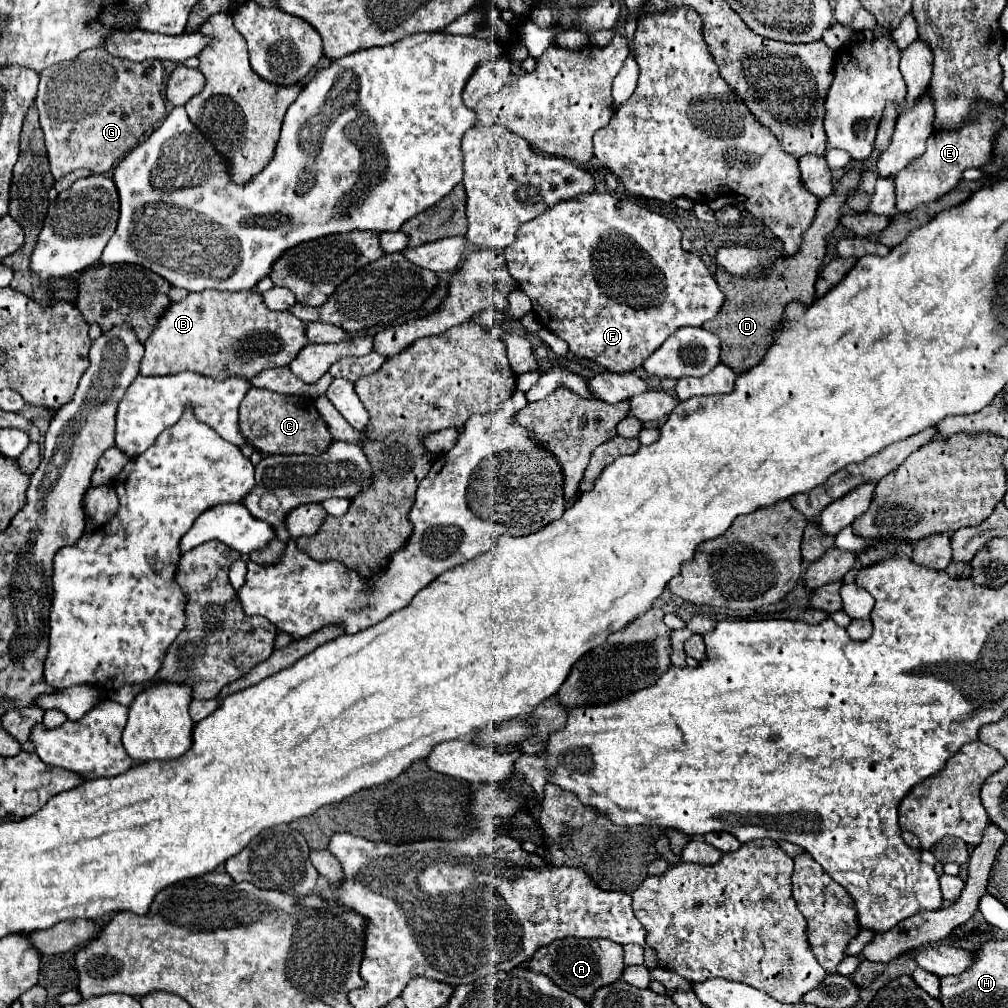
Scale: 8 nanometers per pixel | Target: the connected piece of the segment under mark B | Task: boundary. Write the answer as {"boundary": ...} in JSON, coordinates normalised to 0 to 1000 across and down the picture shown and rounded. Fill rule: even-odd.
{"boundary":[[[249,287],[249,289],[237,289],[237,291],[217,291],[217,289],[199,289],[199,291],[188,291],[182,299],[178,301],[170,301],[166,305],[166,309],[160,313],[160,316],[156,318],[156,322],[152,324],[150,332],[146,334],[144,338],[144,352],[142,352],[142,358],[140,358],[140,370],[142,372],[174,372],[174,370],[180,370],[180,368],[191,368],[191,370],[199,370],[203,374],[209,374],[209,376],[225,376],[225,374],[241,374],[241,376],[251,376],[255,370],[263,368],[263,366],[271,366],[271,364],[283,364],[287,362],[293,352],[307,340],[303,328],[301,328],[303,320],[299,316],[295,316],[293,313],[285,311],[285,309],[269,309],[265,307],[265,303],[261,301],[261,295],[255,287]]]}

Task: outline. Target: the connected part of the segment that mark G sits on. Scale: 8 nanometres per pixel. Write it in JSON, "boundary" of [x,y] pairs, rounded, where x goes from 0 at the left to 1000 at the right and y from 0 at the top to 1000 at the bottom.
{"boundary":[[[98,47],[96,49],[86,49],[82,51],[76,59],[68,61],[68,63],[59,63],[55,66],[49,66],[47,70],[41,70],[41,80],[39,80],[39,94],[37,94],[37,110],[39,110],[39,124],[41,124],[41,130],[43,130],[43,136],[45,136],[45,148],[47,148],[47,158],[49,158],[49,168],[51,168],[51,174],[53,178],[59,178],[74,168],[90,168],[92,172],[108,172],[112,170],[114,162],[118,158],[122,158],[130,148],[134,148],[154,126],[158,126],[158,122],[164,118],[164,98],[160,94],[160,88],[162,88],[162,64],[160,61],[142,61],[142,63],[126,63],[126,59],[114,59],[112,55],[106,55],[106,51],[100,51]]]}

